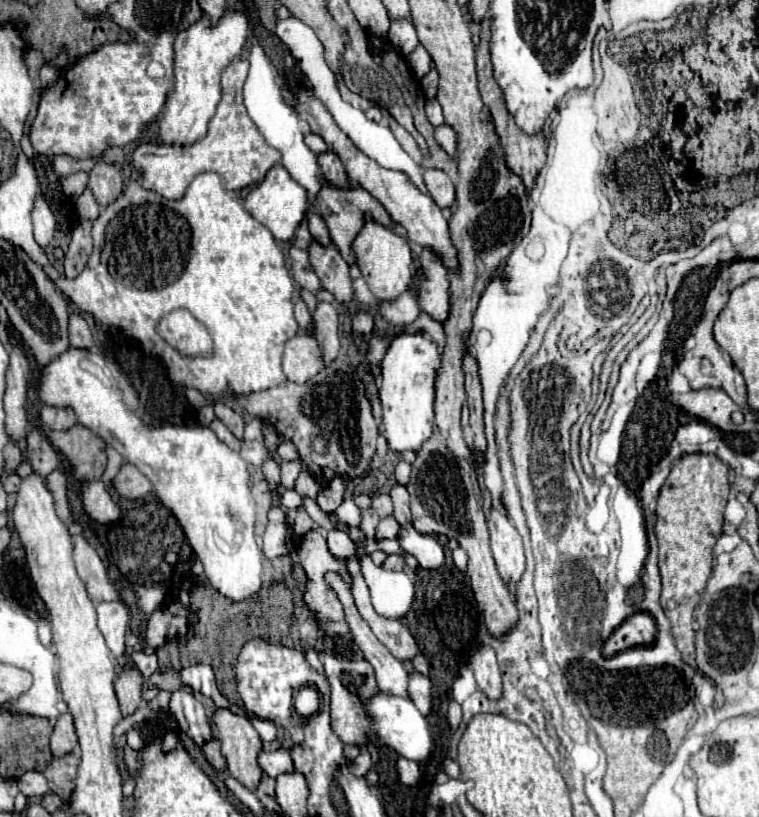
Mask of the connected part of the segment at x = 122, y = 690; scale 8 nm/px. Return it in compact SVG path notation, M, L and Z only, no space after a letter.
M127 666L115 680L115 692L121 704L121 712L123 716L133 714L139 704L141 704L141 696L143 696L143 676L139 672L139 668L135 666Z

